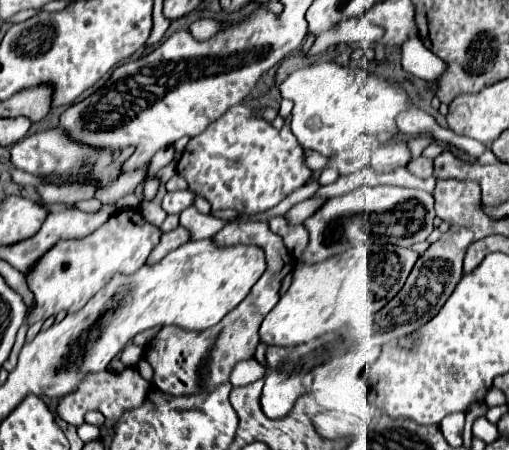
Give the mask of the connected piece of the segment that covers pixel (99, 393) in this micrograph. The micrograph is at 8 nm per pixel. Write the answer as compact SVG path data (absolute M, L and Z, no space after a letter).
M126 367L124 371L120 373L114 373L114 371L100 371L100 373L94 373L94 375L88 375L84 379L84 383L80 383L80 387L66 395L60 405L58 405L58 415L70 423L70 425L82 425L84 423L84 415L88 411L100 411L104 417L106 417L106 427L112 427L112 423L116 423L116 419L120 419L122 411L126 411L128 407L138 407L142 401L144 401L144 395L148 393L150 389L150 383L144 381L140 377L140 373L134 369L134 367Z

